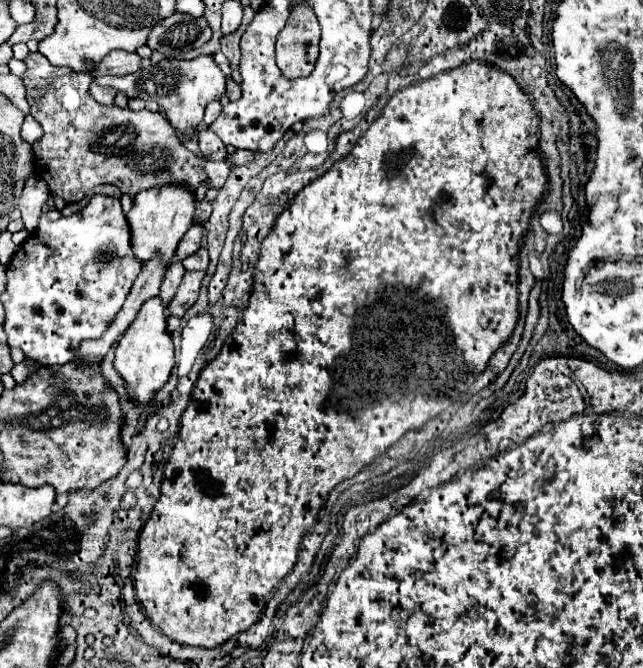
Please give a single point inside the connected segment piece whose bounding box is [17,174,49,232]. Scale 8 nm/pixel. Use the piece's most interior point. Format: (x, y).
(35, 194)

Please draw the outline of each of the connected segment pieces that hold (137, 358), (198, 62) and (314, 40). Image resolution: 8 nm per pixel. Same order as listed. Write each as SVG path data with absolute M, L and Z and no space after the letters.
M155 296L153 300L147 300L141 306L139 316L133 320L129 330L117 342L113 366L117 374L123 378L123 386L137 406L151 404L155 392L159 392L167 384L171 370L175 366L175 358L173 358L173 342L171 342L171 336L167 334L165 306L161 304L159 296Z
M199 54L193 60L167 60L163 58L157 64L151 64L147 68L139 68L133 76L125 76L119 82L127 96L139 96L143 100L155 100L169 124L185 138L197 132L199 124L203 122L203 110L209 102L219 100L219 96L225 94L225 74L215 64L215 58L211 54Z
M293 8L285 28L277 36L277 66L285 78L301 78L313 72L319 56L321 30L307 8Z

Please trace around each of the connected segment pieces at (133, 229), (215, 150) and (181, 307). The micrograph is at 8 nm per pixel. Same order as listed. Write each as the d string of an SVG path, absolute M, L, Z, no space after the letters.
M179 184L145 190L135 196L133 208L127 214L127 222L129 222L129 232L131 232L131 248L133 248L135 258L141 262L141 266L145 266L153 258L153 254L159 254L165 266L173 262L175 248L181 236L193 224L193 212L195 212L193 194L187 188L179 188Z
M201 126L199 130L199 148L209 160L225 160L225 144L221 144L219 136L209 126Z
M185 272L183 282L179 284L175 298L167 306L171 316L181 318L195 304L197 296L199 296L199 288L201 288L203 276L205 276L205 272Z

